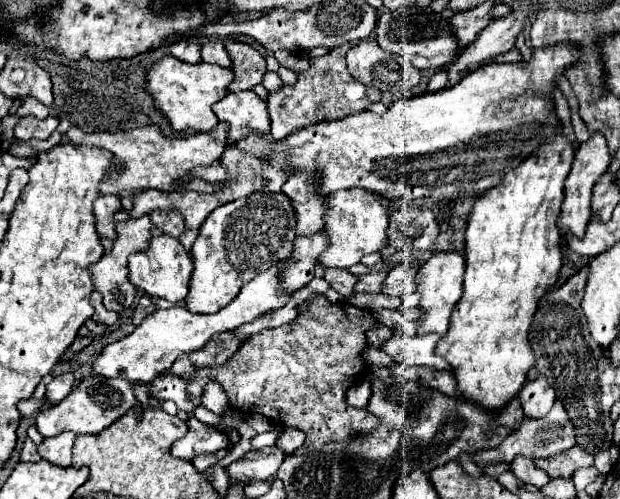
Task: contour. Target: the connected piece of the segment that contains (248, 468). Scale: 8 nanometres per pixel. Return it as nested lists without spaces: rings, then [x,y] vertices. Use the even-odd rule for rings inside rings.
[[[270,447],[264,449],[264,453],[250,453],[248,457],[230,463],[226,467],[226,473],[236,481],[272,481],[282,461],[282,449]]]

